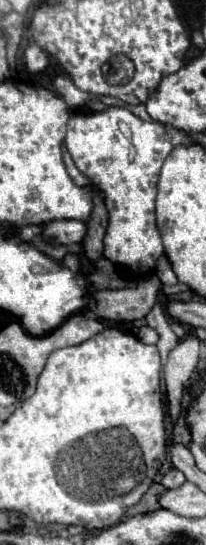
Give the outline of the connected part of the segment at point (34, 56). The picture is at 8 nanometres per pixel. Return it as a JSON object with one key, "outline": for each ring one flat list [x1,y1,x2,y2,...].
{"outline":[[30,43,30,47,24,51,24,63,30,73,40,73,48,67,50,61,48,61,48,55,36,43]]}

